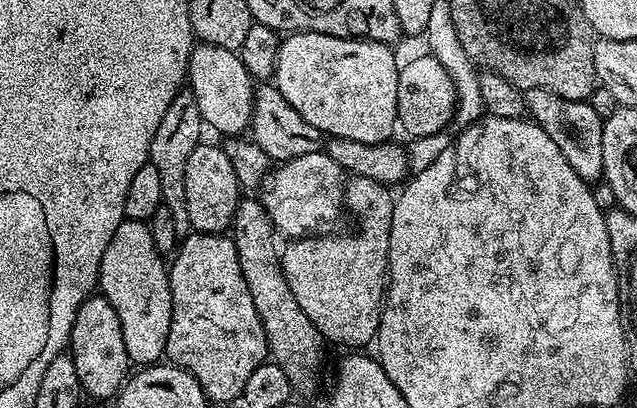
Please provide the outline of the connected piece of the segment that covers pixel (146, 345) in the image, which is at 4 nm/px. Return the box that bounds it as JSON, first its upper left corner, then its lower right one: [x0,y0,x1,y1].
[97,219,172,367]

